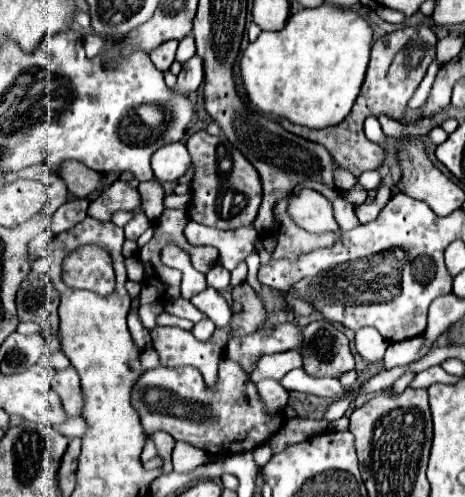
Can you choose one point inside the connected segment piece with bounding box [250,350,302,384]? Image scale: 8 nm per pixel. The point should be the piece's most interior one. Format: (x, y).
(275, 366)

